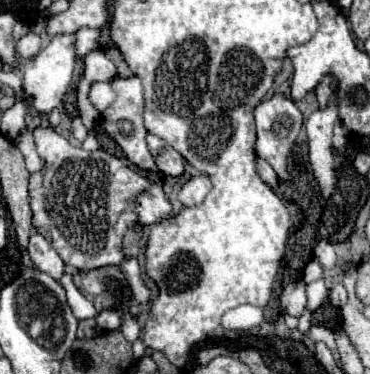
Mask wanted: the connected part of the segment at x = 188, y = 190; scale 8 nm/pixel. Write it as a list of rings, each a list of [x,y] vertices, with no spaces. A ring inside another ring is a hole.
[[[204,174],[194,176],[194,178],[190,178],[190,180],[180,188],[178,200],[180,200],[184,206],[196,206],[196,204],[200,204],[200,202],[206,198],[206,194],[210,192],[210,188],[212,188],[212,182],[210,182],[208,176],[204,176]]]

